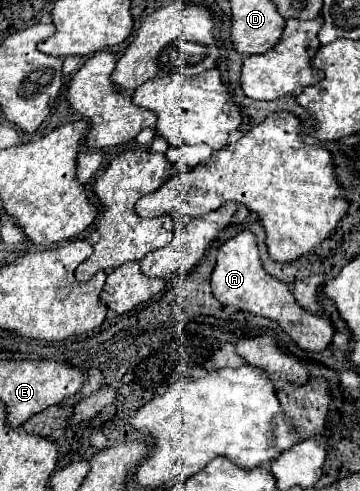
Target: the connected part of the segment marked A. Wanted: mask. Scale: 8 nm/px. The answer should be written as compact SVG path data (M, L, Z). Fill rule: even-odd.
M242 231L236 237L232 237L220 245L216 265L214 265L212 277L210 277L210 289L212 289L212 295L222 305L232 305L238 311L268 317L268 319L276 321L280 325L280 329L286 335L290 335L290 339L302 351L310 351L310 353L324 351L332 341L332 335L334 335L332 321L326 317L302 311L298 307L292 291L288 289L288 285L270 277L264 271L264 267L260 263L258 247L256 247L256 237L250 231Z

